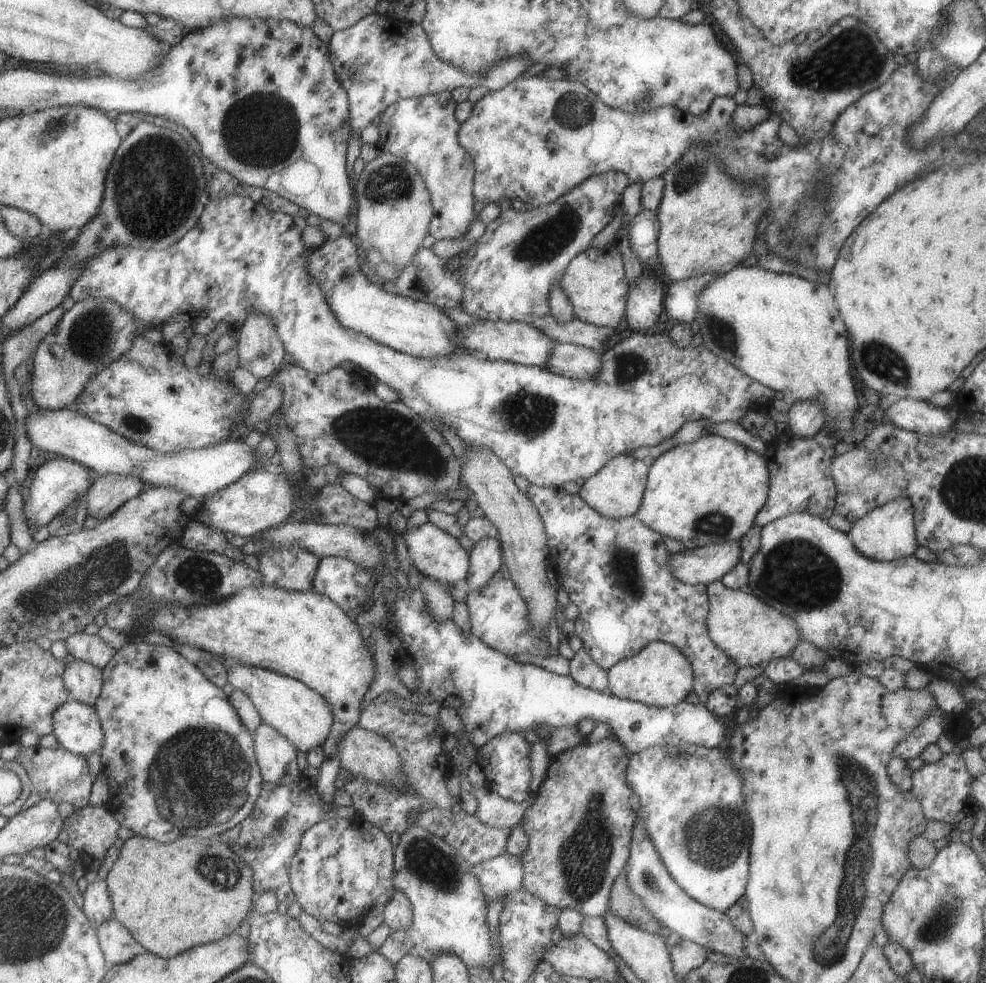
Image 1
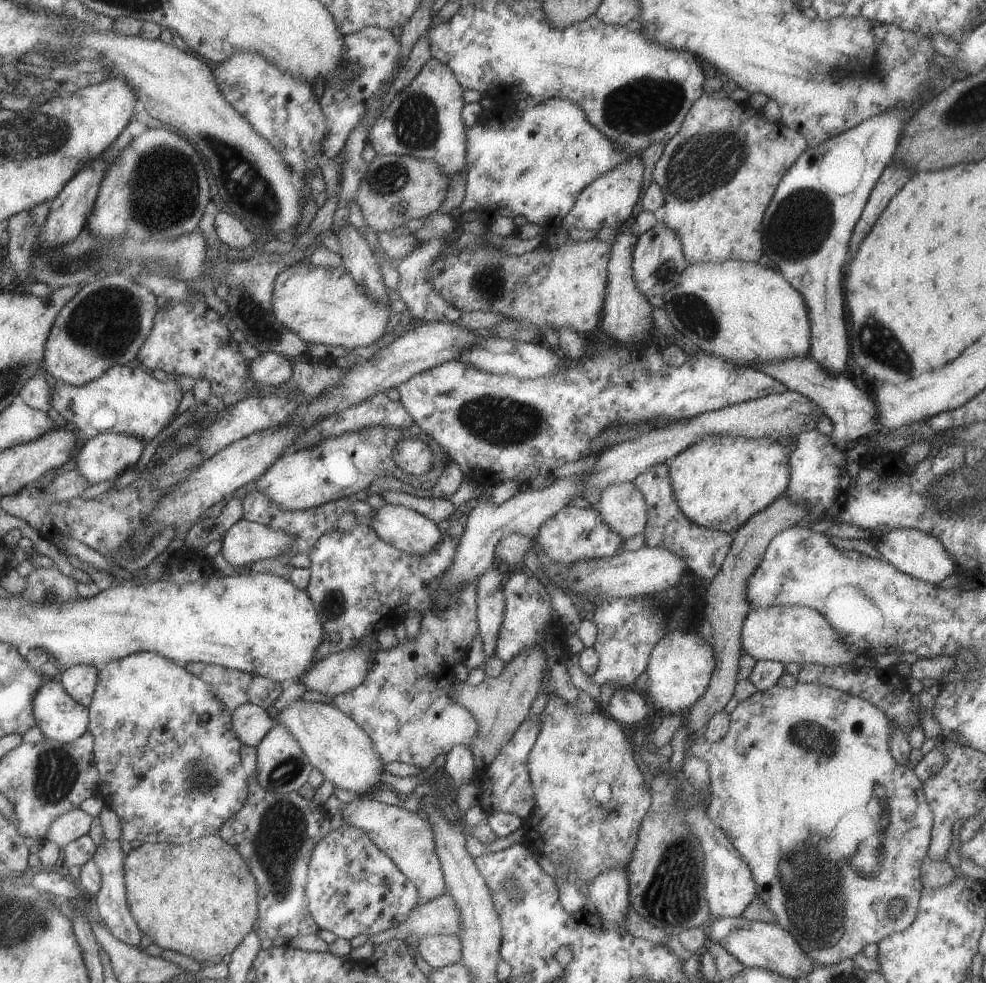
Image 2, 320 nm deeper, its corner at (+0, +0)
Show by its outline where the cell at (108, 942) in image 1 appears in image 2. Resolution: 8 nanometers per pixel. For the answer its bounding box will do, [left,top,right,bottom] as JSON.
[91,841,144,947]

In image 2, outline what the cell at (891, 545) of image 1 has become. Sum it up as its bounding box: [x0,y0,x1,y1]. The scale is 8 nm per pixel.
[874,529,959,585]

